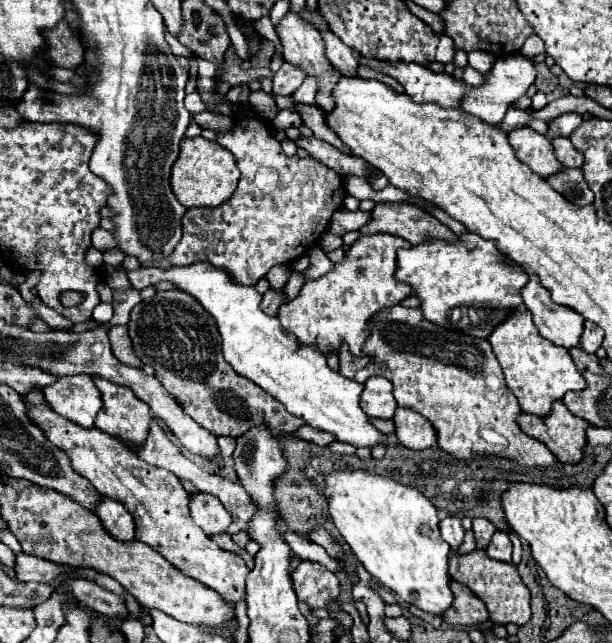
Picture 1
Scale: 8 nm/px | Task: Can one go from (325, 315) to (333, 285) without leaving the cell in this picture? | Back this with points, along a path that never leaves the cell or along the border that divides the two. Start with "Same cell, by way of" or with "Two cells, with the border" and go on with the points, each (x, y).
Same cell, by way of (330, 310)

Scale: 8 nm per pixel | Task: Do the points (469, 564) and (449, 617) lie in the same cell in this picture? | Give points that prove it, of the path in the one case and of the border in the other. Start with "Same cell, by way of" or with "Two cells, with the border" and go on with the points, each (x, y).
Two cells, with the border (451, 580), (464, 584), (468, 591), (471, 591), (485, 603), (489, 613), (489, 620)

